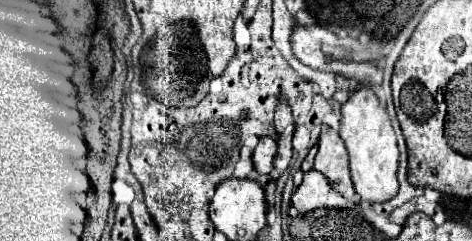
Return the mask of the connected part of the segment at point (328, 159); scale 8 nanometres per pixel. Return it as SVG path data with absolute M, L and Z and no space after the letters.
M324 129L318 139L318 153L314 169L328 175L334 189L346 199L354 199L356 191L348 171L348 151L334 129Z

